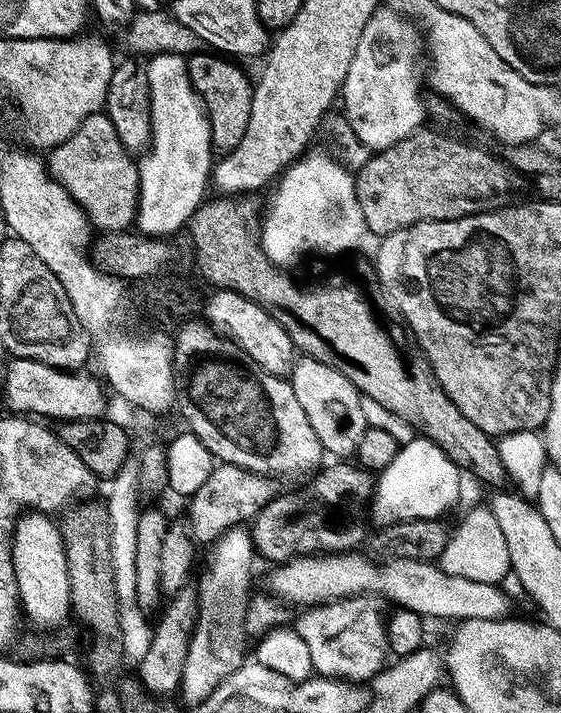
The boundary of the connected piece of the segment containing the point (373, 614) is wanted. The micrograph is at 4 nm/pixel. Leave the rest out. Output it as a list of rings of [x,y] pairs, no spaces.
[[[350,595],[327,604],[317,604],[301,611],[301,616],[294,621],[296,633],[310,650],[313,669],[321,677],[349,682],[370,682],[389,663],[386,611],[384,612],[381,597],[370,595]]]

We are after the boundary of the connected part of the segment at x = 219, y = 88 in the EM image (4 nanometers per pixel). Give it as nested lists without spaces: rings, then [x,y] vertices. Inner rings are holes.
[[[199,52],[188,59],[188,77],[203,101],[208,120],[211,123],[211,144],[213,153],[218,156],[230,154],[242,140],[248,120],[253,91],[252,80],[231,59],[218,54]]]

